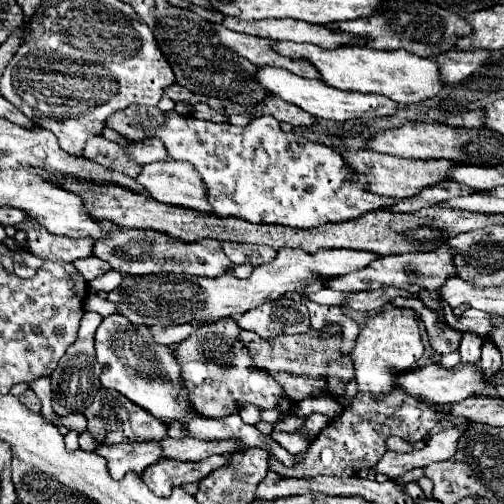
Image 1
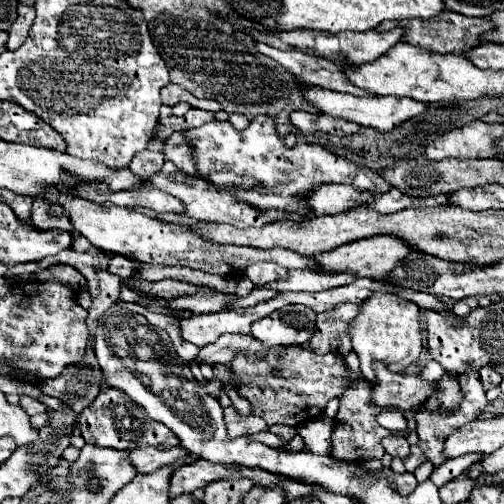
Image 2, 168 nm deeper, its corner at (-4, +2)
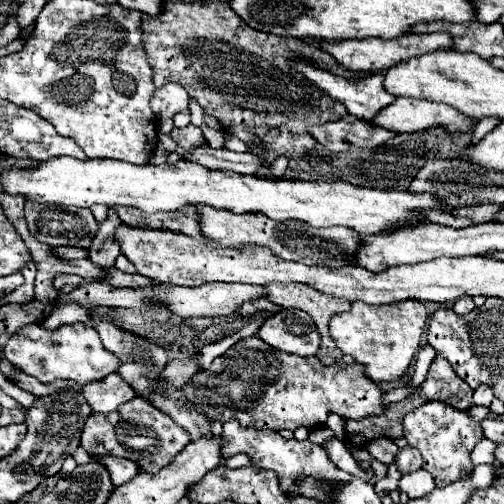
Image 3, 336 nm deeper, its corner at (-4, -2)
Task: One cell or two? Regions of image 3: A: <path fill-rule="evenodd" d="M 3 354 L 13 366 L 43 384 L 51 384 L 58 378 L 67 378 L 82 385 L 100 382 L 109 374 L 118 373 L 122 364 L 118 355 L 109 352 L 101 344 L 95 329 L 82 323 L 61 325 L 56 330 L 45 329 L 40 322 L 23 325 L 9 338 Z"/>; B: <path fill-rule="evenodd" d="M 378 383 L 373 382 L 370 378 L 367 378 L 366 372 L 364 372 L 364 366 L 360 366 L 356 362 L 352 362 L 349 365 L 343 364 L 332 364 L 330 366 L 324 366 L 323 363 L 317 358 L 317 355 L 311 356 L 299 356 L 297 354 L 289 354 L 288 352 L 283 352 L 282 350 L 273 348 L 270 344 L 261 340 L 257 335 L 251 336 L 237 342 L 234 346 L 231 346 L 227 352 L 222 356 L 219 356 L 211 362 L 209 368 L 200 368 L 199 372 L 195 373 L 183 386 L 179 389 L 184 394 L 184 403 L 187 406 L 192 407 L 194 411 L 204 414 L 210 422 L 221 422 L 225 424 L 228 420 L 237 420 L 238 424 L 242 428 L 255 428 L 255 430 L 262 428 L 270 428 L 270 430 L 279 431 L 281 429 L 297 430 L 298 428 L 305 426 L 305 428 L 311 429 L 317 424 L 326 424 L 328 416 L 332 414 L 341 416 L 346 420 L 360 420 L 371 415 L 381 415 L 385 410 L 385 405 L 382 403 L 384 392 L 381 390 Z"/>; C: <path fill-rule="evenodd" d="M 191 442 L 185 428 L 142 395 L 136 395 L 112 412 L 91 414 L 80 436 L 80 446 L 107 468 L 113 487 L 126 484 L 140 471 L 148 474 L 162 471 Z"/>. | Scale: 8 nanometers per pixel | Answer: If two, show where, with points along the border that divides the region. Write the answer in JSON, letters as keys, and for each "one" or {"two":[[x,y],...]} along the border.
{"A":"one","B":"one","C":{"two":[[92,455],[97,453],[110,454],[130,459],[140,470]]}}

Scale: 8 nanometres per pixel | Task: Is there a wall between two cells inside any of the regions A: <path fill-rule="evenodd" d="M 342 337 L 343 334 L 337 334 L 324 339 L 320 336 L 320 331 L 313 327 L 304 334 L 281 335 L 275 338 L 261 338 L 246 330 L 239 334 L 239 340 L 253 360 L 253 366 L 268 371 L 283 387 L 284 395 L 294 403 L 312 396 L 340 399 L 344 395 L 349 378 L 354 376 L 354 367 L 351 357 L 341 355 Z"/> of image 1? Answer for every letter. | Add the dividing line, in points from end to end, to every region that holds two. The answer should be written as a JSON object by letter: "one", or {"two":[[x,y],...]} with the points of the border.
{"A":"one"}

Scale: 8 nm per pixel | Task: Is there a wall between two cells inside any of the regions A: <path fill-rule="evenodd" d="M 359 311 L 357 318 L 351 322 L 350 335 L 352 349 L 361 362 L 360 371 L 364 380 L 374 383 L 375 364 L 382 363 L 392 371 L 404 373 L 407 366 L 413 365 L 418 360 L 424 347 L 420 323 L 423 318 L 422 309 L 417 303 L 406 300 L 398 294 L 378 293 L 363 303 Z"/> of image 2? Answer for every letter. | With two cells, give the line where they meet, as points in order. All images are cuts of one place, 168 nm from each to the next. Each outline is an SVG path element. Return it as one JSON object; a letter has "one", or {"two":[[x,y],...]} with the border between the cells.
{"A":"one"}

